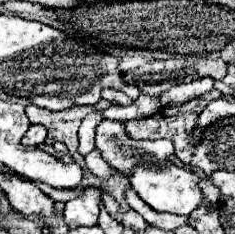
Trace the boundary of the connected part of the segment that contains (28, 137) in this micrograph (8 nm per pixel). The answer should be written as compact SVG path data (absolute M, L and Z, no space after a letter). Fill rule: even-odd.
M31 125L29 131L25 133L25 137L21 139L21 143L23 143L23 145L31 145L31 147L39 147L39 145L43 145L45 137L47 137L45 127L41 127L41 125Z

